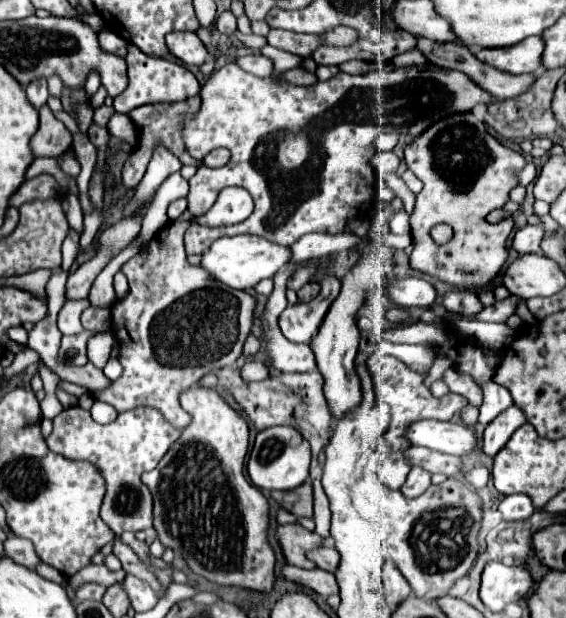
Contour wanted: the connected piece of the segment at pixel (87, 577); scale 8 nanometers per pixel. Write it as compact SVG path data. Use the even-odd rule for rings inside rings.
M88 565L82 571L69 578L70 586L76 591L84 583L98 583L102 587L110 587L120 583L126 577L124 571L108 571L106 565Z

